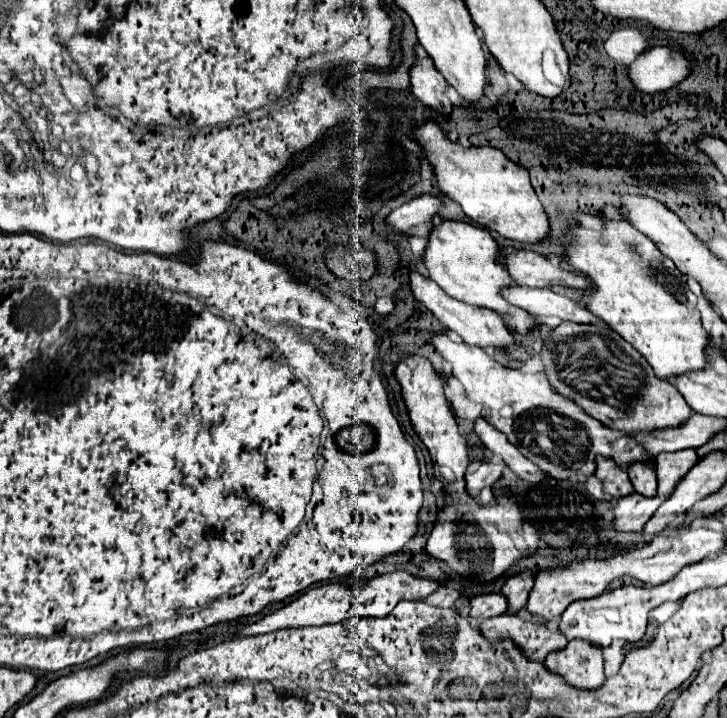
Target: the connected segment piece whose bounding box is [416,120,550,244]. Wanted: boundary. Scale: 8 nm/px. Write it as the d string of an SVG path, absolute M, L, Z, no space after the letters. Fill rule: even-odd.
M432 120L418 126L416 142L422 146L430 164L434 166L440 190L448 198L456 200L470 220L516 242L542 244L550 240L550 220L530 184L526 168L514 164L500 150L490 146L472 146L470 150L464 150L460 144L450 142L440 126Z

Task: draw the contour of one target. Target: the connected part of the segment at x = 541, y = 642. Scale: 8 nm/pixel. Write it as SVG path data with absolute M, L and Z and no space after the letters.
M494 616L480 622L480 632L488 640L512 640L528 660L544 662L550 652L566 648L568 640L558 630L548 630L542 622L526 616Z

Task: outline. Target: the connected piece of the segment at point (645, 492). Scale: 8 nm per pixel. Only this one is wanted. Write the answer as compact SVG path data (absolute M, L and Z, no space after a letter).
M634 464L628 468L628 474L630 474L630 480L634 484L634 490L642 496L654 496L656 492L656 470L648 464Z

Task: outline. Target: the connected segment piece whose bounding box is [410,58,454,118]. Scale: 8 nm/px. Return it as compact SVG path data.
M418 58L416 64L410 70L410 80L412 80L412 94L426 104L428 108L444 114L450 118L452 114L452 102L446 96L446 86L448 82L444 76L434 68L430 58Z

